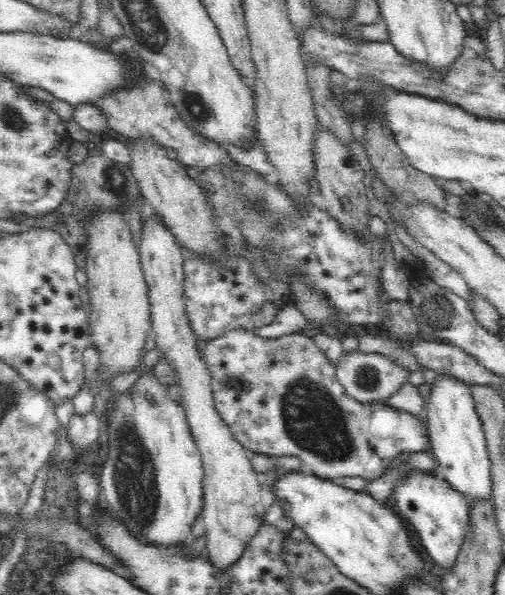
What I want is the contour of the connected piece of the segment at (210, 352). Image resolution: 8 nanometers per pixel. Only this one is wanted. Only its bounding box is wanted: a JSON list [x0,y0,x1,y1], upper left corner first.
[201,330,433,482]

